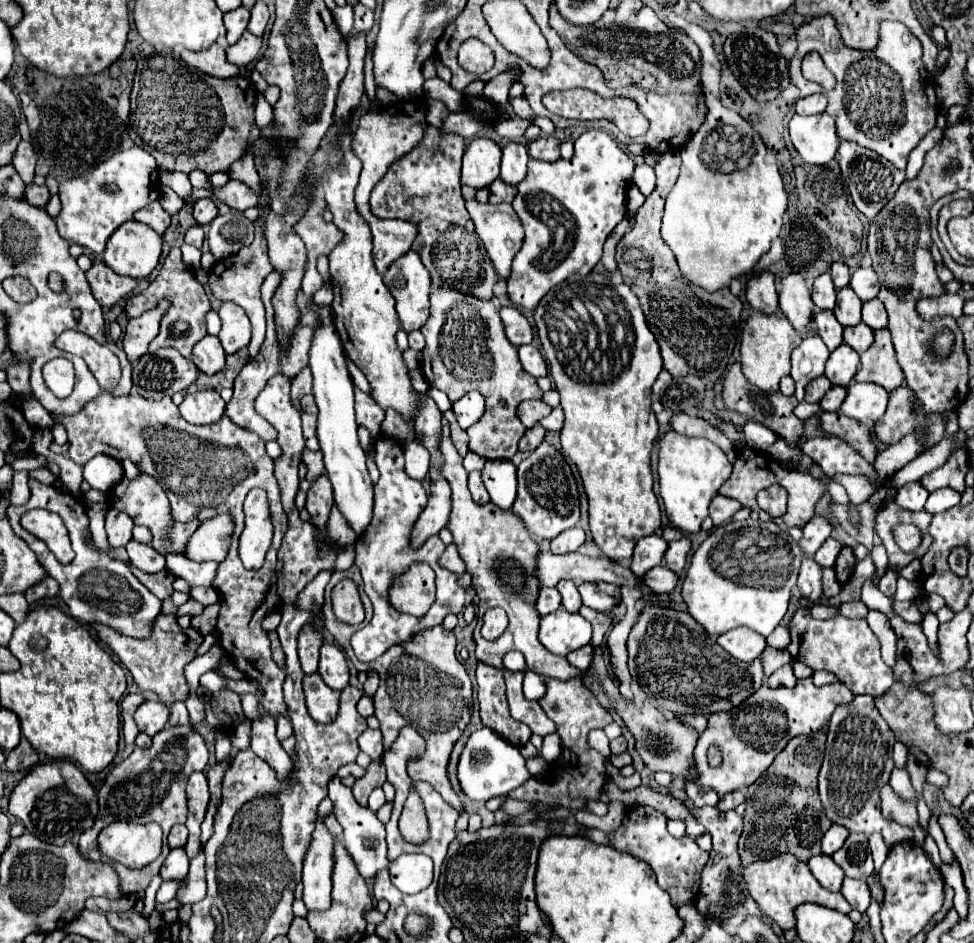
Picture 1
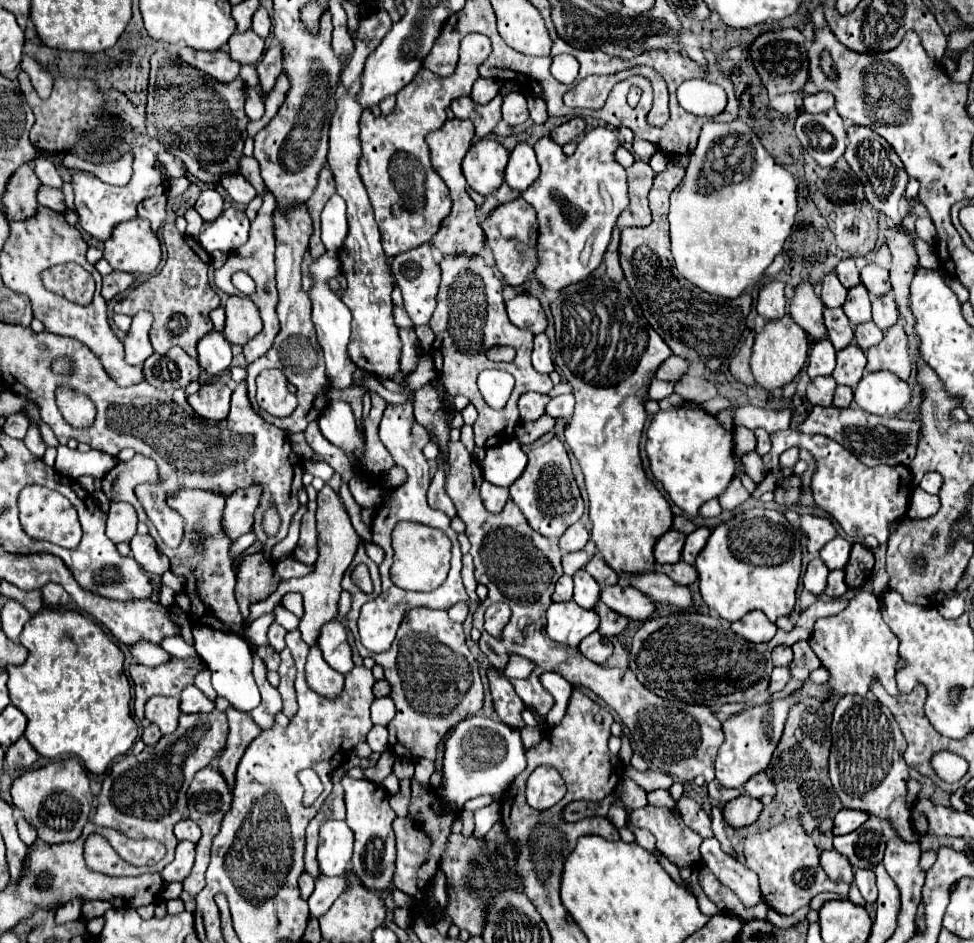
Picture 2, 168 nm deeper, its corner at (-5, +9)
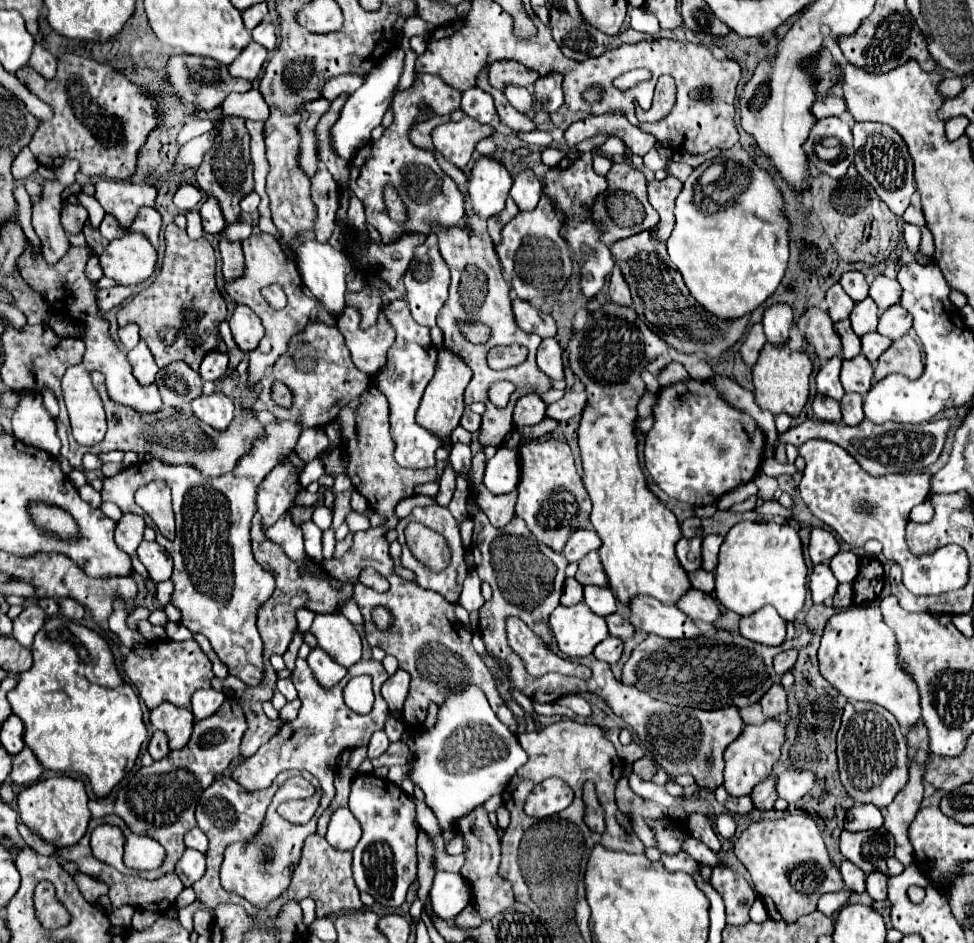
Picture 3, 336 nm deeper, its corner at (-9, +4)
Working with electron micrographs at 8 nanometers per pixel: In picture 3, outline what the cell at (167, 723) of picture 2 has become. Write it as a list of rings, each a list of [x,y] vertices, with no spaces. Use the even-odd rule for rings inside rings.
[[[161,703],[149,715],[149,721],[155,729],[163,731],[169,737],[171,749],[181,749],[193,729],[193,713],[185,707],[175,707],[173,703]]]

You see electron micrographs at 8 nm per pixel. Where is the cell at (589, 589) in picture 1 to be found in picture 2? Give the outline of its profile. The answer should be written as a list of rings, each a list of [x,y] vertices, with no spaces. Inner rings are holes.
[[[619,580],[615,586],[605,586],[601,590],[601,602],[605,602],[611,610],[623,614],[629,620],[649,620],[657,610],[649,596],[639,592],[635,586],[627,584],[627,580]]]

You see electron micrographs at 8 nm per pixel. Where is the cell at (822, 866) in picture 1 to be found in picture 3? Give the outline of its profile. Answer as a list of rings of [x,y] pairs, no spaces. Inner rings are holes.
[[[843,859],[839,871],[841,871],[845,887],[849,887],[855,893],[863,893],[865,891],[865,873],[857,865],[851,865],[851,861]]]

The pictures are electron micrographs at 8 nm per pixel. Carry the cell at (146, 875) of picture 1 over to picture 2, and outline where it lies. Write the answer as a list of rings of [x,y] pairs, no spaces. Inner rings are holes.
[[[217,708],[209,714],[181,714],[179,716],[179,728],[163,736],[157,746],[145,748],[137,756],[125,756],[121,758],[109,772],[109,776],[103,782],[101,794],[99,794],[99,806],[93,822],[97,826],[109,826],[123,834],[127,834],[133,840],[143,838],[155,838],[167,846],[167,856],[151,868],[151,872],[159,872],[163,866],[167,866],[175,856],[177,838],[173,834],[173,826],[179,820],[187,818],[187,788],[195,776],[195,772],[203,770],[217,758],[227,742],[229,724],[225,712],[219,712]]]

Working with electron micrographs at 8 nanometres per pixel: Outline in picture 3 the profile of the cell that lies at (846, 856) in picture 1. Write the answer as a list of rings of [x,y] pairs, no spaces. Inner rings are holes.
[[[881,827],[859,833],[841,833],[841,855],[855,863],[865,875],[873,871],[887,873],[887,859],[893,857],[893,837]]]

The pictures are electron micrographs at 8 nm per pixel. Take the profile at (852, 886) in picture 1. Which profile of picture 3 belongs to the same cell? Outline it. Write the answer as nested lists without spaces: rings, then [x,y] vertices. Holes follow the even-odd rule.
[[[875,871],[867,875],[867,893],[873,901],[885,901],[887,899],[887,875]]]

